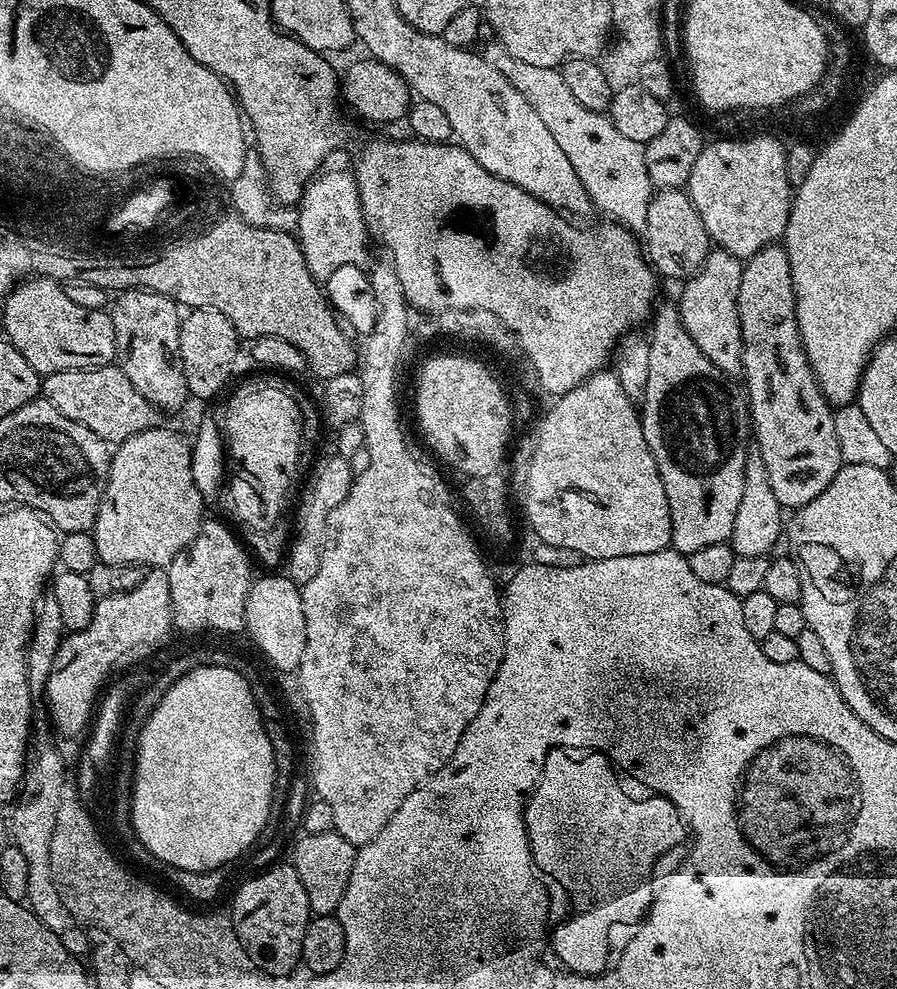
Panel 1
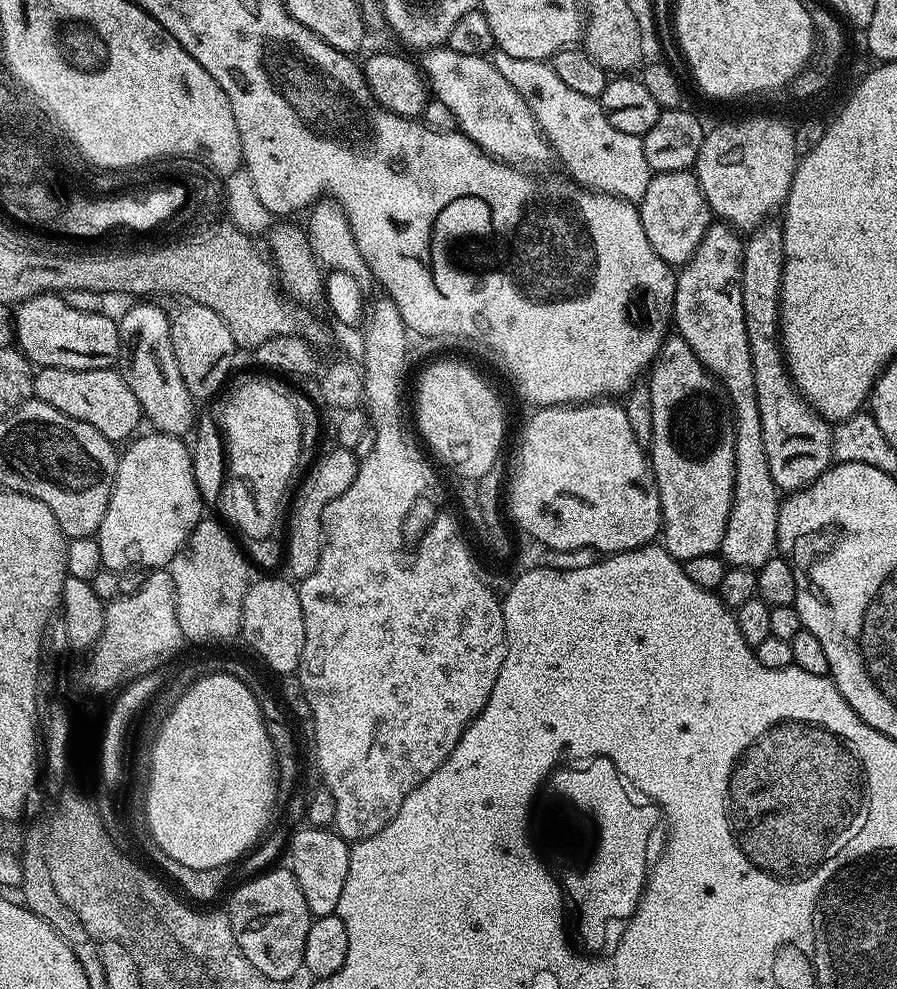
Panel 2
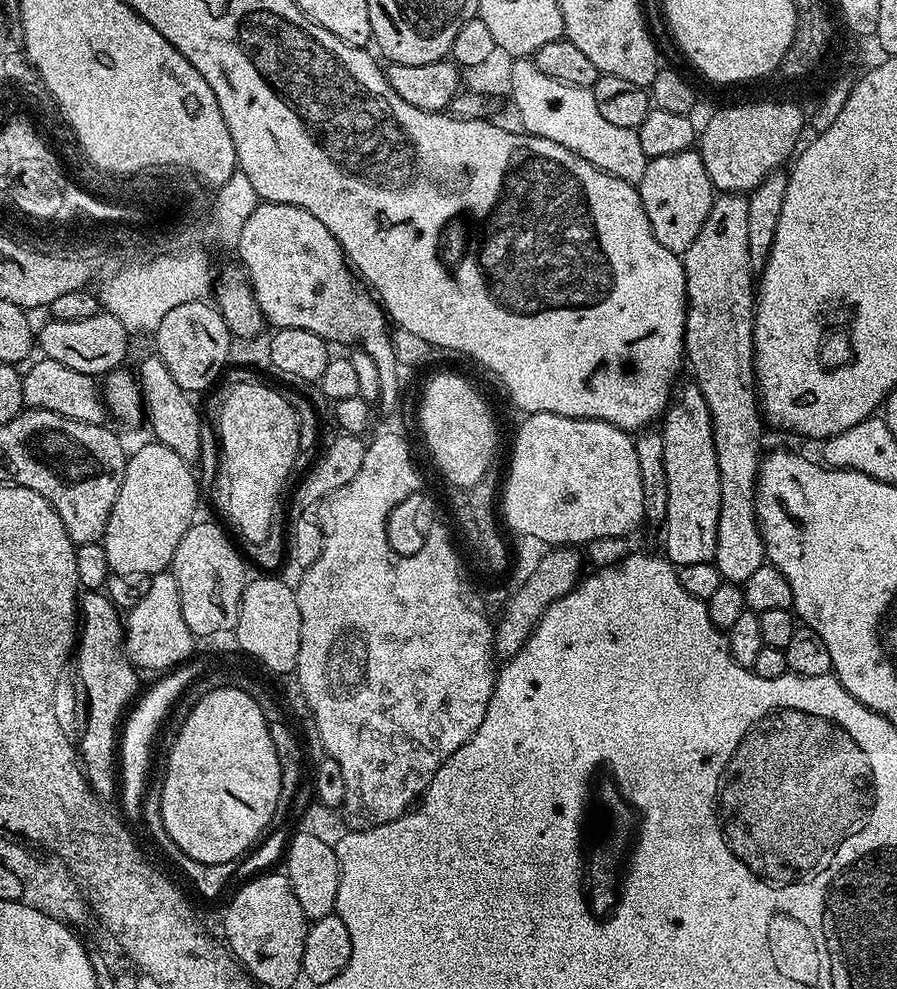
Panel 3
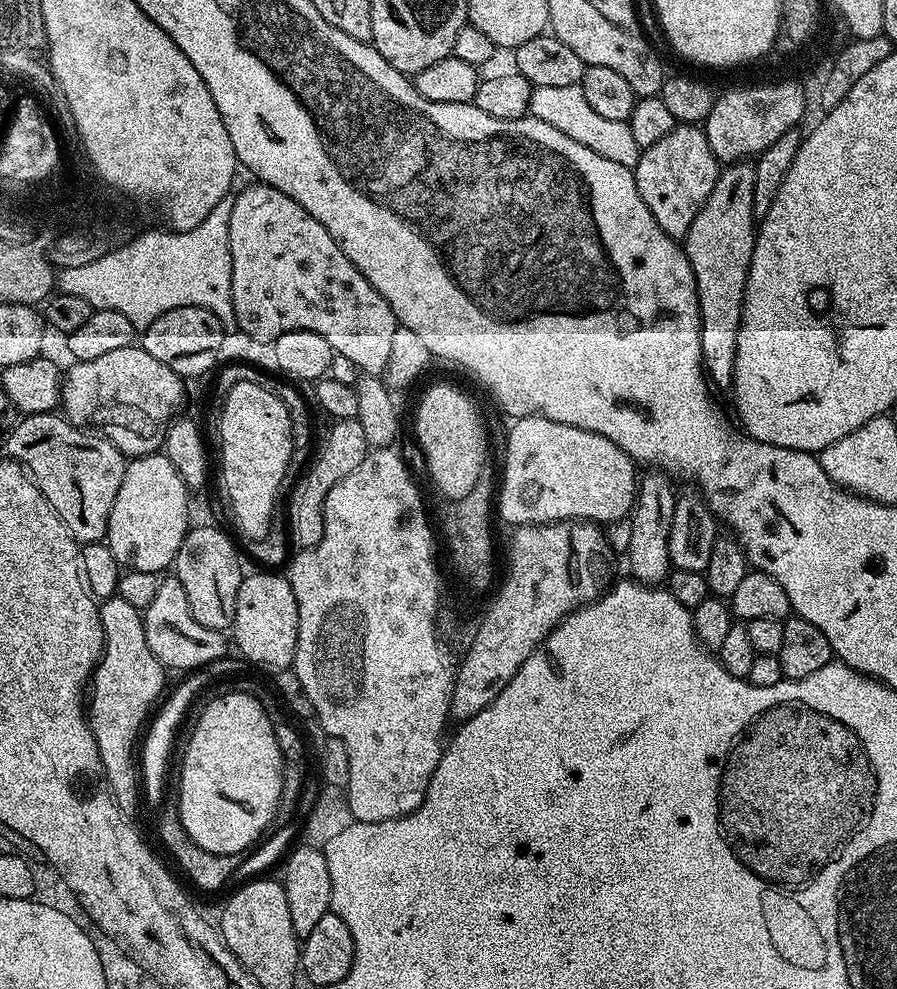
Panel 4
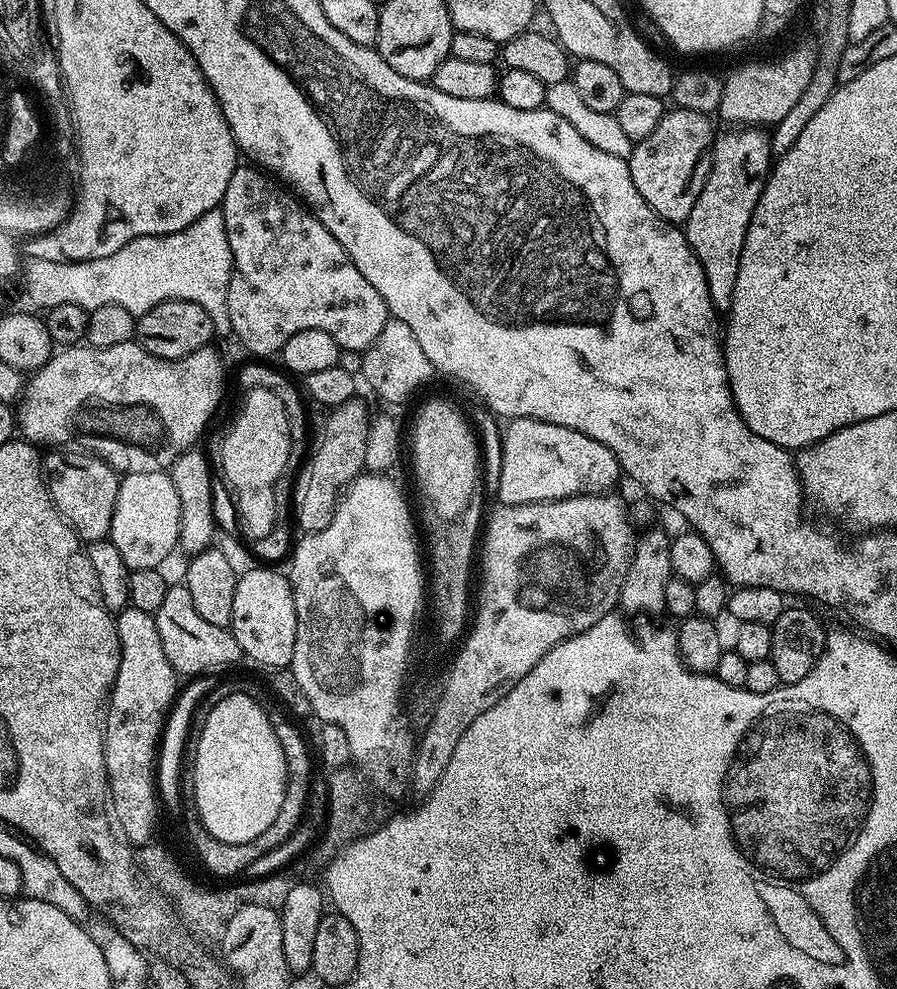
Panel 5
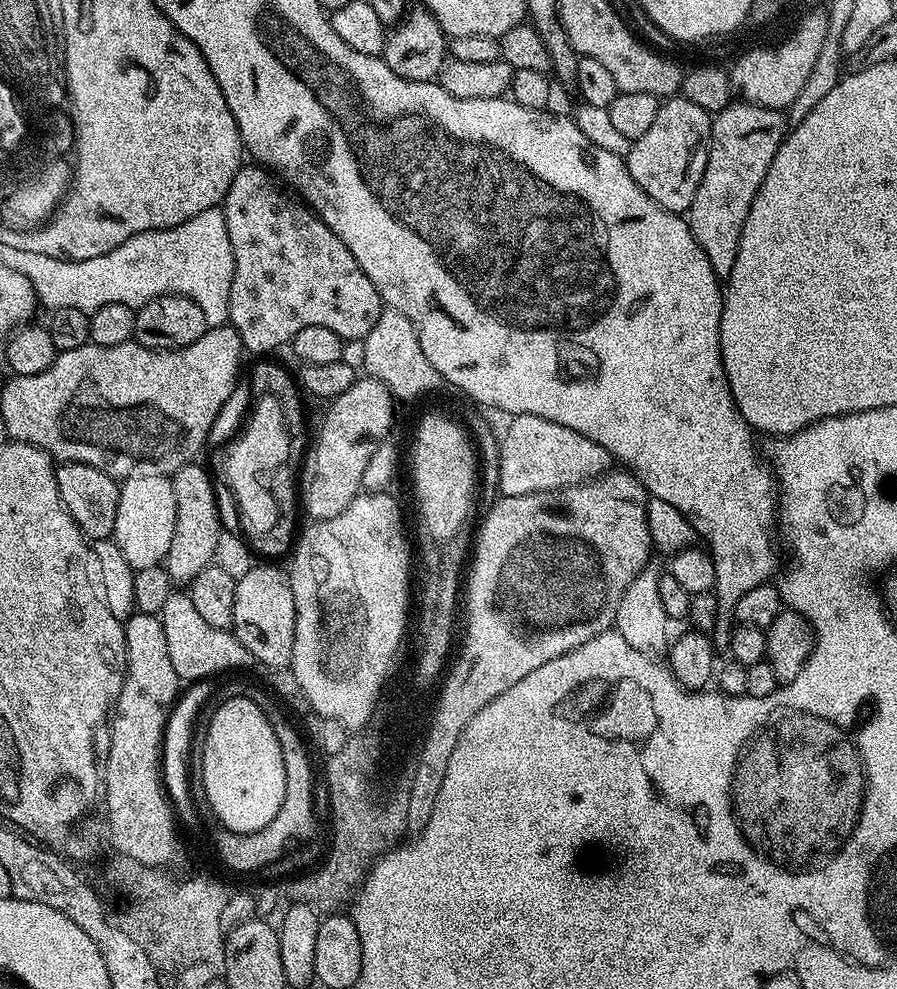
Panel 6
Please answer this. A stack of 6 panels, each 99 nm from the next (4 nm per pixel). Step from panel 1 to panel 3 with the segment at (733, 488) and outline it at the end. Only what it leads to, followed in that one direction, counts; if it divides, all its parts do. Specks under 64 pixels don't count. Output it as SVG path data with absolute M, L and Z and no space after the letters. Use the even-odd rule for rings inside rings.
M688 382L685 388L675 389L662 423L668 491L666 514L662 521L663 551L676 566L690 562L713 562L716 558L720 509L718 458L714 450L710 410L706 406L706 398L702 398L702 390L698 390L694 382Z

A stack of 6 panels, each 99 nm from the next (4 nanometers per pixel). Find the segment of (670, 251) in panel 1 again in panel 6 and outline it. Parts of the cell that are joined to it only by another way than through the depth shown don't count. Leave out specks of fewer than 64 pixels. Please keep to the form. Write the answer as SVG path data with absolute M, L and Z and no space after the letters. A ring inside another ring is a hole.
M682 94L665 99L654 117L650 130L642 138L633 140L626 163L630 178L646 195L666 210L677 214L687 213L694 194L698 194L698 182L706 170L706 158L710 146L712 116L702 106L694 106Z

